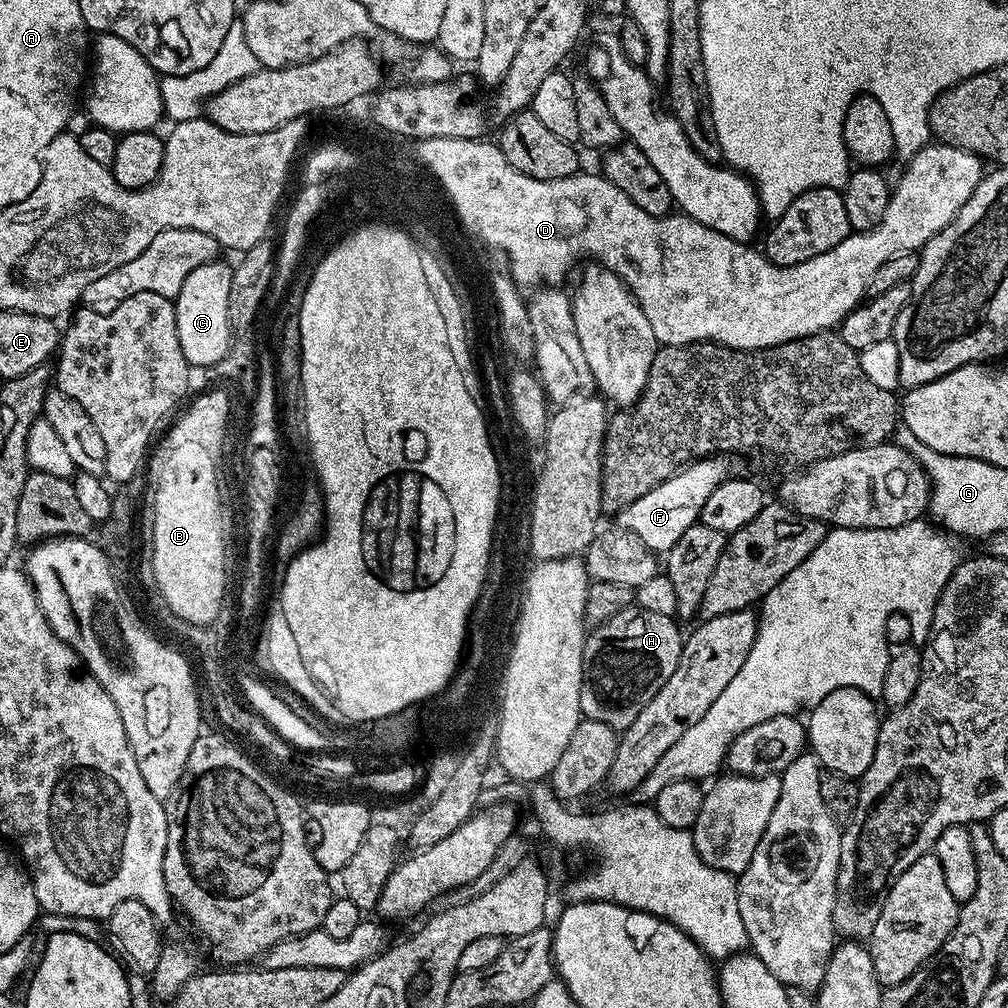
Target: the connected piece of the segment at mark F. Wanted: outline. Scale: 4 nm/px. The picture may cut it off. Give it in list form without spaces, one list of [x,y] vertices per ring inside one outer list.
[[[717,454],[692,461],[687,468],[675,472],[666,482],[654,486],[650,494],[642,494],[638,502],[630,502],[630,506],[623,508],[618,514],[619,527],[635,534],[653,552],[667,554],[674,542],[686,534],[689,526],[699,521],[702,506],[706,506],[706,498],[714,494],[722,481],[729,479],[728,460],[727,455]]]

